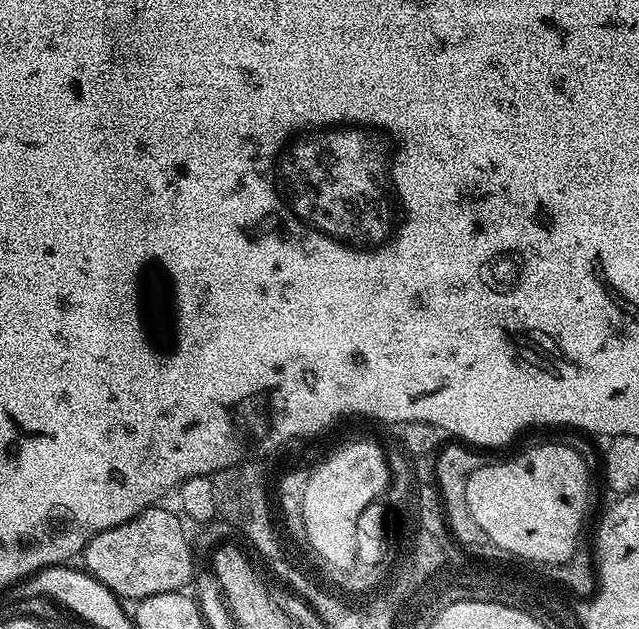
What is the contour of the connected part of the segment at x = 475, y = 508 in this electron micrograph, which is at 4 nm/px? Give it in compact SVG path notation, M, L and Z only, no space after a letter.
M539 445L520 457L499 461L496 465L484 463L469 479L465 487L465 499L477 527L485 531L488 542L497 548L507 548L513 555L539 557L540 563L553 563L571 557L580 544L579 532L583 529L583 516L587 513L587 492L591 489L591 477L587 465L575 449L567 445Z

